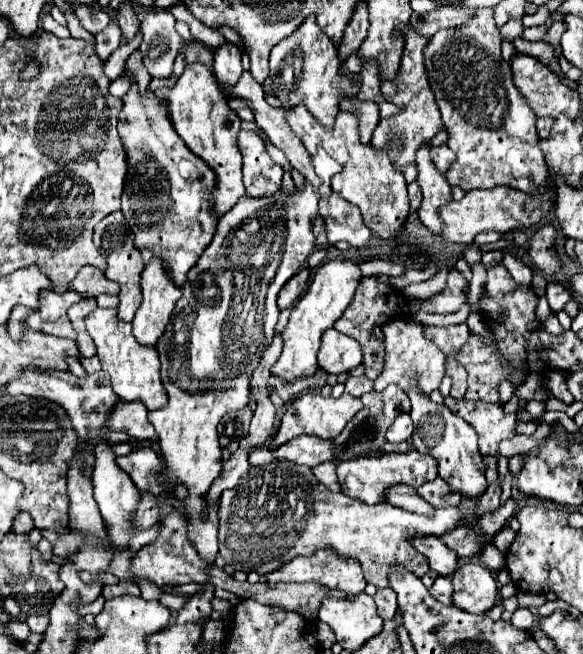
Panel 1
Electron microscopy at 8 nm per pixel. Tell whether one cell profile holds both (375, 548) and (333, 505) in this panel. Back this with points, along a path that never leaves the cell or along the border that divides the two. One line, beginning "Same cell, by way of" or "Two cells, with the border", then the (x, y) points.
Same cell, by way of (353, 537)

